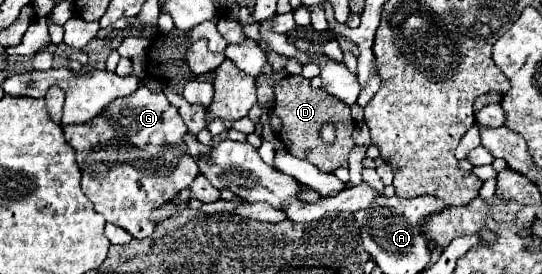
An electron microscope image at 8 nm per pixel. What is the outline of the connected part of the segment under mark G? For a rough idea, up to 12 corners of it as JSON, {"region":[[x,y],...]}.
{"region":[[146,86],[64,126],[82,190],[142,240],[200,174]]}

